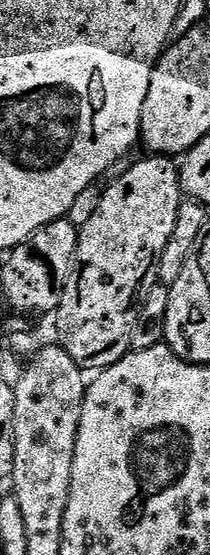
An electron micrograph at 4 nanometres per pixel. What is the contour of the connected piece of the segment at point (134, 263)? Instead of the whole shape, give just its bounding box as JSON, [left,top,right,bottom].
[55,155,185,371]

